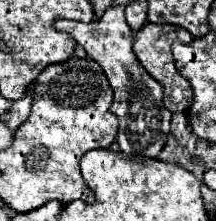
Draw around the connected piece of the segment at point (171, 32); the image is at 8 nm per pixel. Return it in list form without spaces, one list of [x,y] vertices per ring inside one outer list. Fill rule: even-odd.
[[[146,23],[140,31],[134,33],[134,53],[136,53],[138,61],[142,63],[142,67],[164,87],[164,105],[166,105],[166,109],[170,109],[172,113],[186,113],[190,103],[192,103],[192,87],[176,71],[176,65],[174,65],[174,59],[172,59],[172,51],[170,51],[174,41],[188,43],[188,41],[192,41],[192,35],[188,31],[184,31],[182,27],[176,27],[176,25]],[[176,89],[182,89],[184,97],[172,97],[172,91],[176,91]]]

